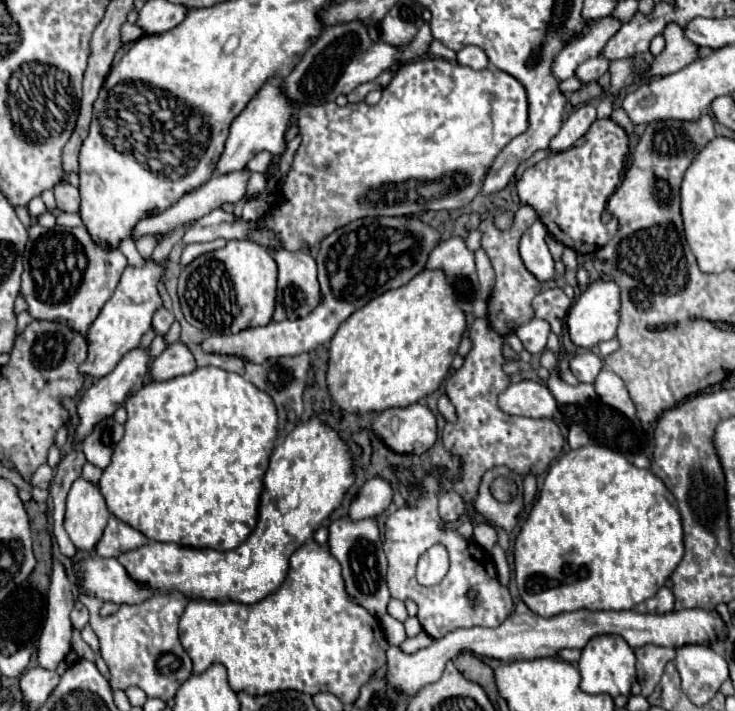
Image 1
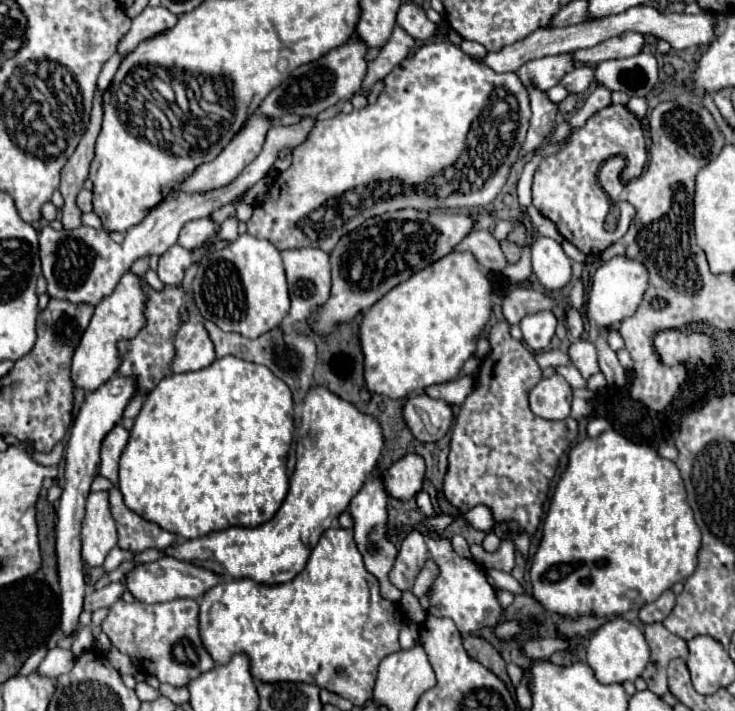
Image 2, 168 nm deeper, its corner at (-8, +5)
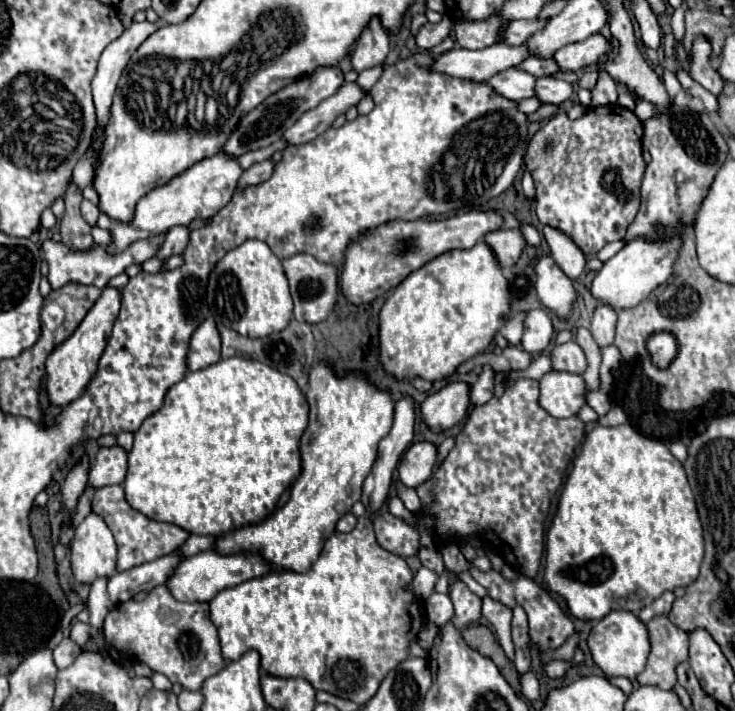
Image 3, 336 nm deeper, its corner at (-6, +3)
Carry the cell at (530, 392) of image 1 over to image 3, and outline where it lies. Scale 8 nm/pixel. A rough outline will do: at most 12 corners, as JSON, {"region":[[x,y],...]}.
{"region":[[551,370],[541,378],[539,404],[569,418],[587,402],[581,374]]}

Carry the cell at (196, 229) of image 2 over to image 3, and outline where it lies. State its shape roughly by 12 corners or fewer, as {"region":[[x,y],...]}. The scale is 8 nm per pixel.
{"region":[[175,226],[165,234],[157,258],[181,254],[189,242],[189,228]]}

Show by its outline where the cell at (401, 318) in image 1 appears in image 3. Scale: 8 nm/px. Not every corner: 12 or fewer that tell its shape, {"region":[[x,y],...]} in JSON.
{"region":[[487,242],[409,274],[379,314],[395,378],[449,378],[509,316]]}

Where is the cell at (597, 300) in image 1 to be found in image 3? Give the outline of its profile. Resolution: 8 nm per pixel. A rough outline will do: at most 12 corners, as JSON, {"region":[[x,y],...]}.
{"region":[[681,234],[627,242],[597,272],[593,296],[637,306],[673,274]]}

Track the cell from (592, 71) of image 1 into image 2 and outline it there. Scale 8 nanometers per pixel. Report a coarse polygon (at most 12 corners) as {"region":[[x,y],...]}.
{"region":[[575,68],[561,84],[575,94],[595,82],[593,68]]}

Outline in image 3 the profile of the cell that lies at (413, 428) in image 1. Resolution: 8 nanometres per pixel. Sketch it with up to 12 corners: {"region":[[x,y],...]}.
{"region":[[449,382],[425,398],[421,416],[433,432],[459,424],[469,384]]}

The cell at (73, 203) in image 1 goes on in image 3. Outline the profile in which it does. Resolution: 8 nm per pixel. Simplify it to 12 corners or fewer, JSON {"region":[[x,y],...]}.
{"region":[[89,200],[81,202],[81,216],[89,226],[97,224],[99,208]]}

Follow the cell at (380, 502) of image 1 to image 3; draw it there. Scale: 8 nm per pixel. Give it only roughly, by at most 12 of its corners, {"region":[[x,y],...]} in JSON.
{"region":[[415,442],[401,456],[399,480],[417,488],[437,464],[437,446]]}

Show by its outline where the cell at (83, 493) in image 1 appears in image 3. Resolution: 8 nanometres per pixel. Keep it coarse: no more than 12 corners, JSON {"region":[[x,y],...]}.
{"region":[[91,512],[75,528],[71,572],[93,584],[117,572],[117,544]]}

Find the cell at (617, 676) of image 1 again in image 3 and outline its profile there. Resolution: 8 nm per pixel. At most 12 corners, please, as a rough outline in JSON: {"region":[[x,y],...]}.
{"region":[[633,612],[595,622],[587,644],[607,676],[633,680],[651,648]]}

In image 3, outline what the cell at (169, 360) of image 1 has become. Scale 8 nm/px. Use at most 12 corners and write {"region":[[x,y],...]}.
{"region":[[215,318],[191,336],[189,370],[221,360],[221,336]]}

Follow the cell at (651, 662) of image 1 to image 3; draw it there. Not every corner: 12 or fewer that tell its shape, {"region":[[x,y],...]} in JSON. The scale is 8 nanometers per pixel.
{"region":[[667,616],[647,622],[651,654],[641,686],[671,690],[689,636]]}

